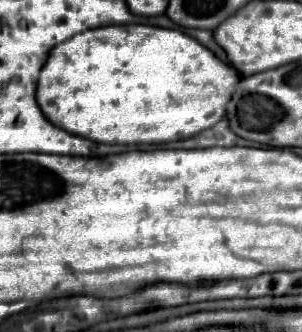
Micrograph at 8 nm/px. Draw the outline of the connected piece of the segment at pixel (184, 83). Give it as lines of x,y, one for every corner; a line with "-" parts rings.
121,24
121,26
103,26
103,28
91,28
87,32
79,32
75,34
71,40
65,40
63,44
57,44
49,54
47,60
39,72
37,78
37,90
35,90
35,98
37,104
43,112
43,116
53,122
55,126
95,140
95,142
105,142
105,144
163,144
163,142
173,142
173,140
183,140
183,138
191,138
197,136
199,132
211,128
213,124
217,124
219,120
225,118
225,104
231,100
233,88
237,84
239,76
233,68
229,68
227,64
223,64
211,50
207,50
203,44
199,44
195,38
183,34
181,30
167,30
167,28
159,28
159,26
145,26
145,24

